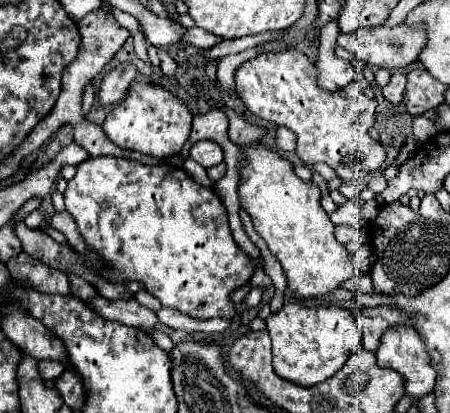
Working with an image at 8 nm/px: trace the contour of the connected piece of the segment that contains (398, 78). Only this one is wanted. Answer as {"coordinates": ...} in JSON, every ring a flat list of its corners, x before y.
{"coordinates":[[395,72,391,76,391,82,381,89,383,96,393,104,401,103,404,97,405,84,407,84,407,76,401,72]]}

